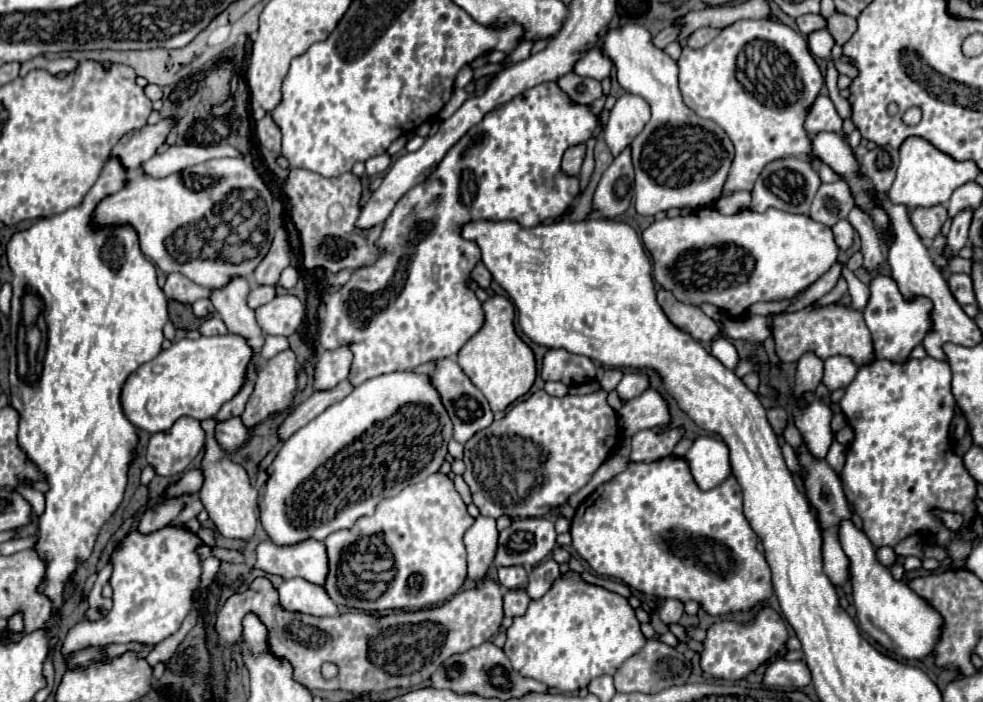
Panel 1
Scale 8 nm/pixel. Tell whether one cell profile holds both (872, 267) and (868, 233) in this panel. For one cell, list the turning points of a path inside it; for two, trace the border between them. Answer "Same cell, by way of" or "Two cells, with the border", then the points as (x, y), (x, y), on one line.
Same cell, by way of (873, 250)

